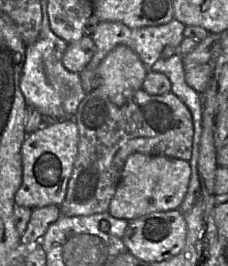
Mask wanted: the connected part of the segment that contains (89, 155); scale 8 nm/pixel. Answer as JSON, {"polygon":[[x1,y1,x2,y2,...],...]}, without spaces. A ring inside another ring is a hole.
{"polygon":[[98,88,87,93,80,102,73,118,78,127,77,157,68,182,64,201,59,206,66,216,87,216,107,212,115,195,126,159,133,153,164,155,189,161,192,155,194,126,189,108,172,92,149,95,143,89,135,91,122,106,113,104]]}

